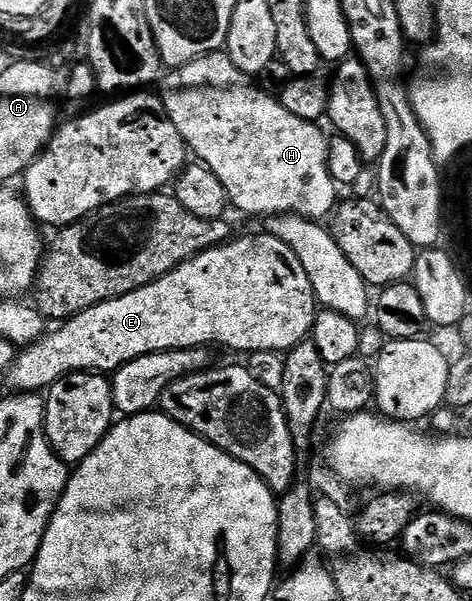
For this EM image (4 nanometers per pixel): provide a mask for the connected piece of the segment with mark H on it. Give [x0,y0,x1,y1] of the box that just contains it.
[161,51,337,222]

